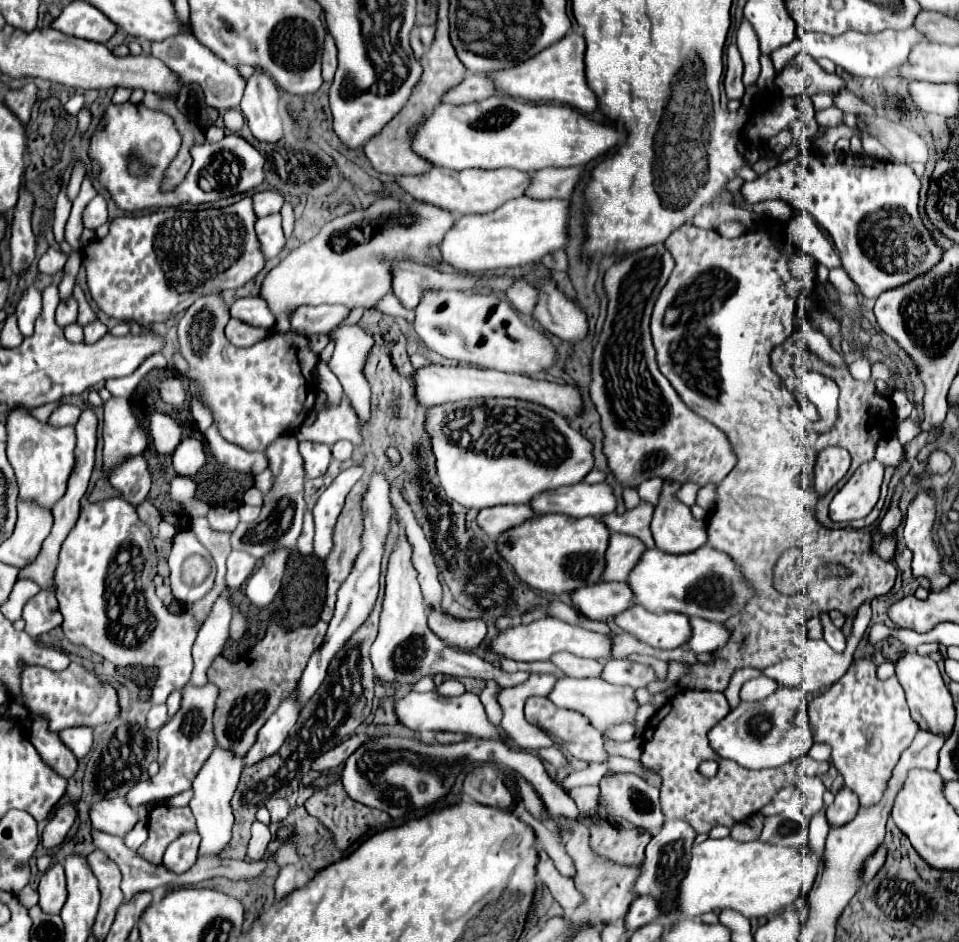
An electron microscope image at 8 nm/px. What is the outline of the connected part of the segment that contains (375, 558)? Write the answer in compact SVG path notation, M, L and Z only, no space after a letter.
M369 473L365 477L367 491L363 493L363 535L361 535L361 551L355 559L355 567L349 573L349 577L343 581L343 585L337 591L337 605L335 605L335 615L329 621L329 629L325 635L325 641L315 649L315 653L309 659L307 669L303 671L303 677L299 681L299 691L301 691L301 705L309 701L309 697L319 689L327 675L327 667L339 647L343 647L349 637L355 633L355 629L361 627L361 623L367 619L371 613L377 591L379 591L379 573L381 573L381 555L383 555L383 543L385 535L389 531L389 519L391 519L391 501L389 501L389 481L385 479L383 473Z

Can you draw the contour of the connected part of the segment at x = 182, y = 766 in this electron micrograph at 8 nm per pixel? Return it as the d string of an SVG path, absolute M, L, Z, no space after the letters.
M187 683L181 693L183 699L179 711L159 731L159 773L149 781L137 783L127 793L127 801L131 807L139 807L155 799L169 799L177 793L191 789L195 775L199 773L199 769L215 749L213 711L215 711L215 701L219 697L219 687L213 683L205 683L203 687L195 687Z

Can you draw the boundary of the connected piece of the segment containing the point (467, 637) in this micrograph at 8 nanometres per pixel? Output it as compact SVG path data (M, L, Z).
M429 611L429 627L449 645L472 651L484 644L487 625L481 619L461 621L439 611Z

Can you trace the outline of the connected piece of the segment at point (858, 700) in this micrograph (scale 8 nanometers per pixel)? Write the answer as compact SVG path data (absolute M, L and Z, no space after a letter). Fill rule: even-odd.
M855 659L849 671L831 685L829 691L809 701L809 717L811 727L815 731L815 743L827 743L833 747L831 763L843 775L845 785L859 797L861 807L869 807L881 801L883 791L887 789L887 779L891 779L891 771L899 761L901 753L911 745L919 727L909 715L909 707L905 701L905 691L897 679L879 681L875 675L875 665L869 659Z

